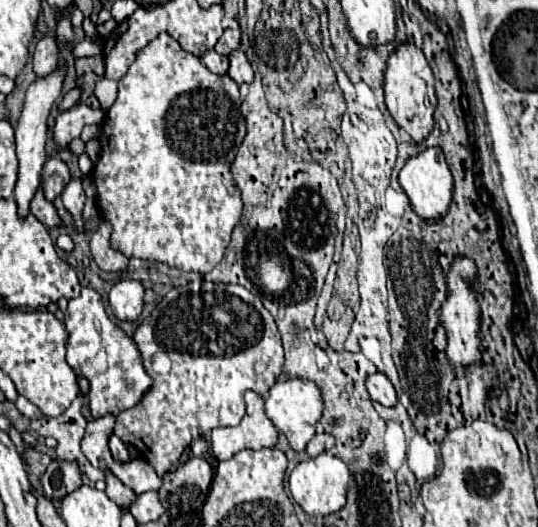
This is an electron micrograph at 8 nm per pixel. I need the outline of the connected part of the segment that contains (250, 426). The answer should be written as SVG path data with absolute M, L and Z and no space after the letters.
M248 390L246 414L236 428L214 428L212 430L212 452L218 460L230 460L240 450L270 448L278 440L274 424L264 414L264 400Z

